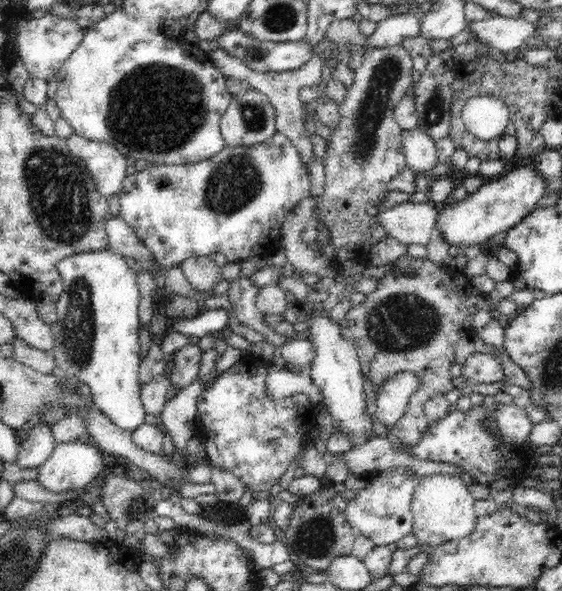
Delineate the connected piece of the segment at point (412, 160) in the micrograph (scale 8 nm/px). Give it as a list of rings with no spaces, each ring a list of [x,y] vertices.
[[[419,127],[412,131],[401,131],[402,151],[407,167],[416,172],[432,171],[438,163],[435,141]]]

